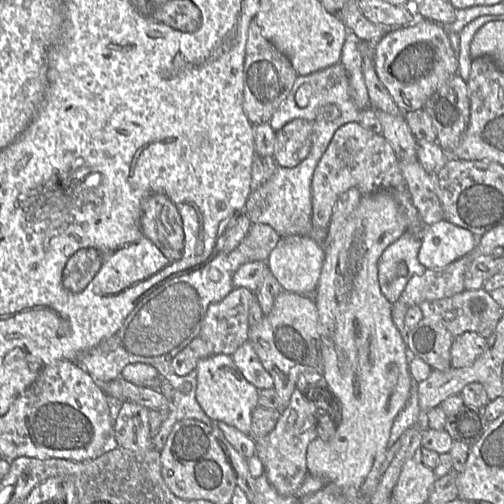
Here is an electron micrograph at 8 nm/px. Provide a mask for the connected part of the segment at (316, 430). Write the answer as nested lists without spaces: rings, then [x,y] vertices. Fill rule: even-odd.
[[[294,389],[288,406],[281,410],[275,428],[256,441],[256,455],[264,466],[264,475],[280,495],[295,495],[308,474],[306,452],[316,438],[328,440],[336,430],[331,416],[310,402],[305,395]]]

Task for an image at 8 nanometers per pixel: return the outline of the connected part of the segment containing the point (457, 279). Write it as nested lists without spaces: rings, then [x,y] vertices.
[[[465,255],[444,268],[426,269],[422,275],[413,276],[409,280],[398,301],[412,307],[426,300],[447,298],[464,291],[464,275],[469,263],[470,255]]]

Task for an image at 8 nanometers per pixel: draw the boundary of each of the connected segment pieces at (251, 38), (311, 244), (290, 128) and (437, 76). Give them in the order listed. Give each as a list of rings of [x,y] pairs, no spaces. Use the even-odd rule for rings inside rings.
[[[254,18],[248,29],[244,61],[243,109],[253,125],[268,123],[286,100],[298,74],[290,60],[262,34]]]
[[[291,235],[280,238],[266,263],[284,290],[311,296],[317,289],[325,256],[324,246],[312,237]]]
[[[294,119],[276,132],[274,159],[279,167],[294,168],[310,153],[313,127],[304,119]]]
[[[420,18],[407,26],[392,29],[375,45],[374,66],[379,80],[403,113],[424,109],[429,97],[450,78],[458,74],[458,59],[444,26]]]

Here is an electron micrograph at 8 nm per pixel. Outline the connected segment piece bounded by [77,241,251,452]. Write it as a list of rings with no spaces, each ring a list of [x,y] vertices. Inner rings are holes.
[[[243,241],[229,254],[218,253],[212,262],[203,269],[161,281],[140,298],[139,302],[124,321],[122,327],[114,335],[103,340],[95,348],[83,354],[77,361],[77,364],[100,384],[106,384],[120,378],[122,370],[128,364],[146,363],[157,369],[162,381],[168,381],[174,387],[175,394],[169,403],[169,416],[162,423],[159,432],[152,438],[153,449],[159,452],[164,448],[167,438],[177,421],[195,419],[208,425],[216,422],[205,414],[196,400],[197,369],[193,369],[185,376],[179,376],[173,371],[171,362],[182,349],[187,347],[194,338],[199,336],[209,306],[222,300],[234,289],[232,283],[233,274],[248,262],[251,262],[249,247]]]

